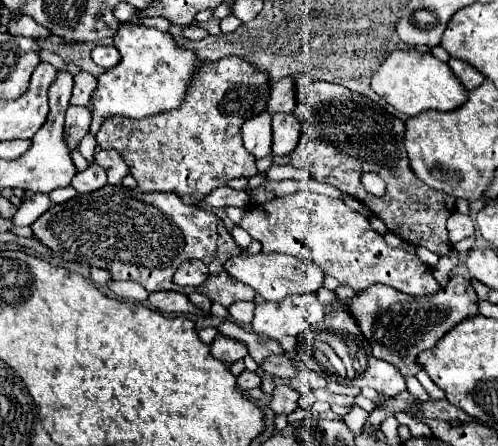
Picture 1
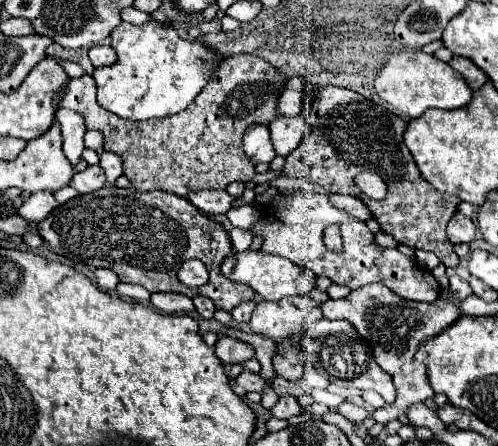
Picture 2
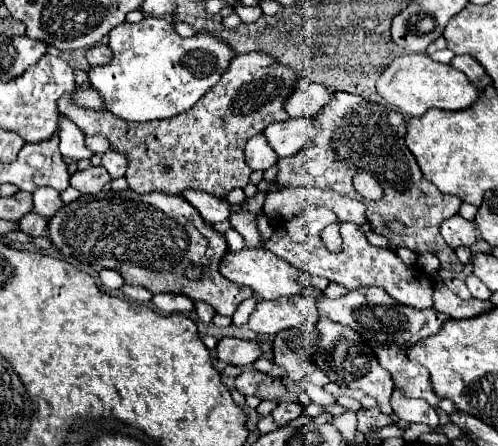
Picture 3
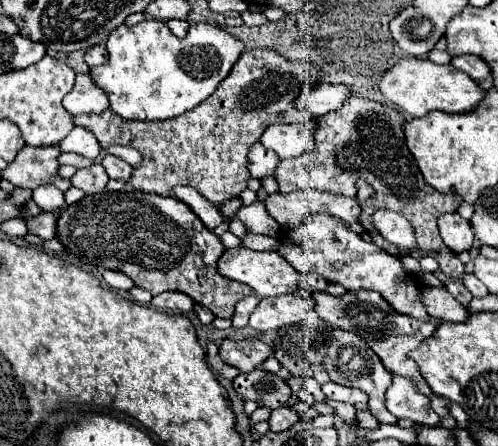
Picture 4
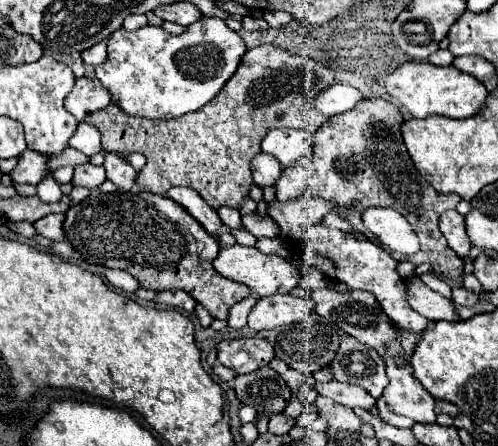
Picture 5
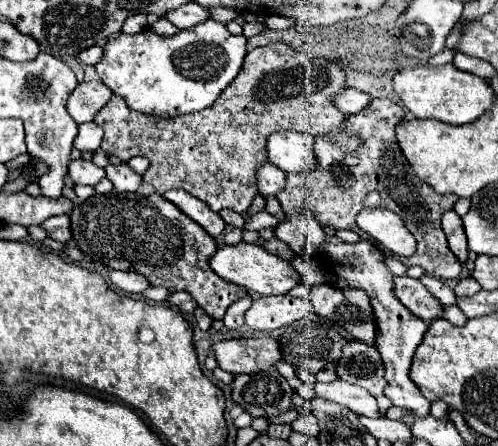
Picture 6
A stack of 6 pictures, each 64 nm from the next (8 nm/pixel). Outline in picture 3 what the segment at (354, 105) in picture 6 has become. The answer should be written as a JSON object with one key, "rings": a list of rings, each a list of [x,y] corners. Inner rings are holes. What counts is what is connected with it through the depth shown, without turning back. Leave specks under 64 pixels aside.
{"rings":[[[300,78],[298,84],[294,86],[292,94],[284,102],[284,110],[292,118],[298,118],[298,116],[310,118],[310,116],[316,116],[316,112],[320,112],[320,108],[324,108],[328,104],[330,96],[332,96],[332,88],[308,82],[306,78]]]}

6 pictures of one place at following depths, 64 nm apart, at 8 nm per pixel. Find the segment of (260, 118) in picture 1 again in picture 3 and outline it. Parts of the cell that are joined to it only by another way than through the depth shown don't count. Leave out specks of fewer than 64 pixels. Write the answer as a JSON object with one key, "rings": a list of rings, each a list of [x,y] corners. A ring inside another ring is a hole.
{"rings":[[[262,132],[248,140],[244,154],[246,154],[246,164],[252,170],[266,170],[272,164],[276,164],[276,160],[278,160],[276,152],[270,148],[270,144]]]}

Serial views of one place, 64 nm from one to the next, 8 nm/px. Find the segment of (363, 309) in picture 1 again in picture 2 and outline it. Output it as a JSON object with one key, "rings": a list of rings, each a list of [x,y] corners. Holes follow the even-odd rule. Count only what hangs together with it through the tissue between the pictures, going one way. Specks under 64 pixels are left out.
{"rings":[[[452,278],[450,284],[450,296],[448,300],[436,298],[432,304],[426,302],[414,302],[414,300],[404,300],[400,296],[396,296],[390,288],[386,288],[384,284],[370,284],[358,290],[352,290],[346,298],[342,300],[328,300],[322,304],[322,312],[324,318],[344,318],[350,320],[354,324],[354,328],[358,330],[358,334],[362,338],[366,338],[366,342],[372,346],[374,350],[374,358],[376,362],[392,374],[392,378],[396,380],[396,388],[398,388],[398,396],[392,404],[384,404],[382,408],[372,412],[372,420],[374,422],[390,422],[396,420],[400,414],[404,414],[412,404],[424,402],[426,398],[434,398],[434,390],[428,384],[428,376],[426,376],[426,368],[424,364],[418,364],[414,360],[414,354],[418,352],[418,346],[434,336],[438,336],[444,328],[452,326],[460,316],[462,310],[456,308],[458,302],[462,298],[458,298],[458,288],[460,288],[458,278]]]}

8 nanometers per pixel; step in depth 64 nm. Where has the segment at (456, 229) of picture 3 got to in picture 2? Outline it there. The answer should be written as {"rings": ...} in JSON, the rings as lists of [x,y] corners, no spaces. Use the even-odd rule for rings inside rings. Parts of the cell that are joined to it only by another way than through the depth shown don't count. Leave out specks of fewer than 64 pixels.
{"rings":[[[456,212],[452,216],[452,220],[448,222],[446,234],[448,234],[448,238],[450,238],[452,244],[462,244],[462,242],[470,244],[470,242],[474,242],[476,226],[474,226],[474,222],[470,218],[466,218],[460,212]]]}

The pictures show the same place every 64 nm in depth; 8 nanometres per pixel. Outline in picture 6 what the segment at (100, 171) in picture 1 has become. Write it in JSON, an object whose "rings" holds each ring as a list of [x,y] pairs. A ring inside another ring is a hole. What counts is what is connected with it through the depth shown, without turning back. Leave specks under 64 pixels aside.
{"rings":[[[86,160],[70,162],[68,172],[70,172],[70,178],[74,184],[90,184],[90,186],[96,186],[106,176],[104,168],[98,168],[96,164],[86,162]]]}

